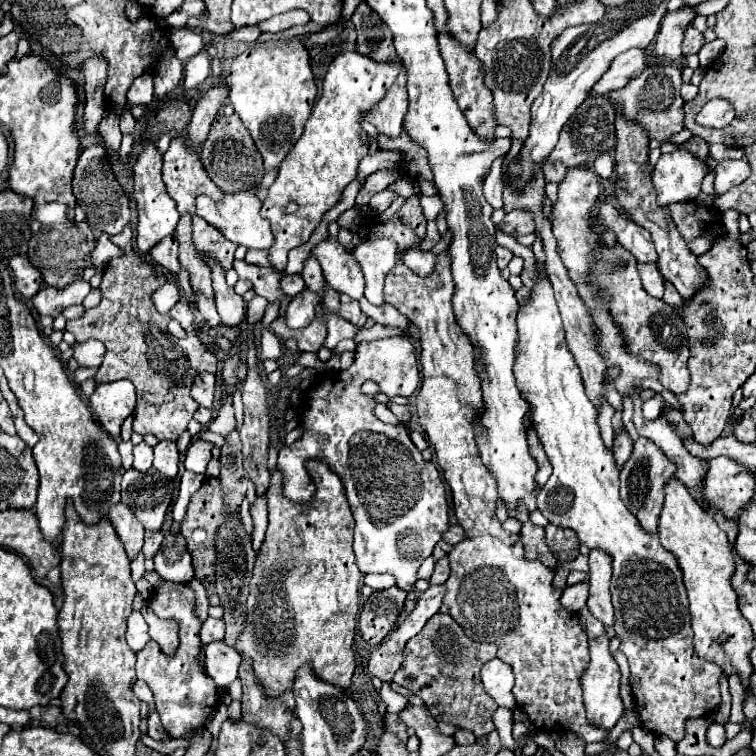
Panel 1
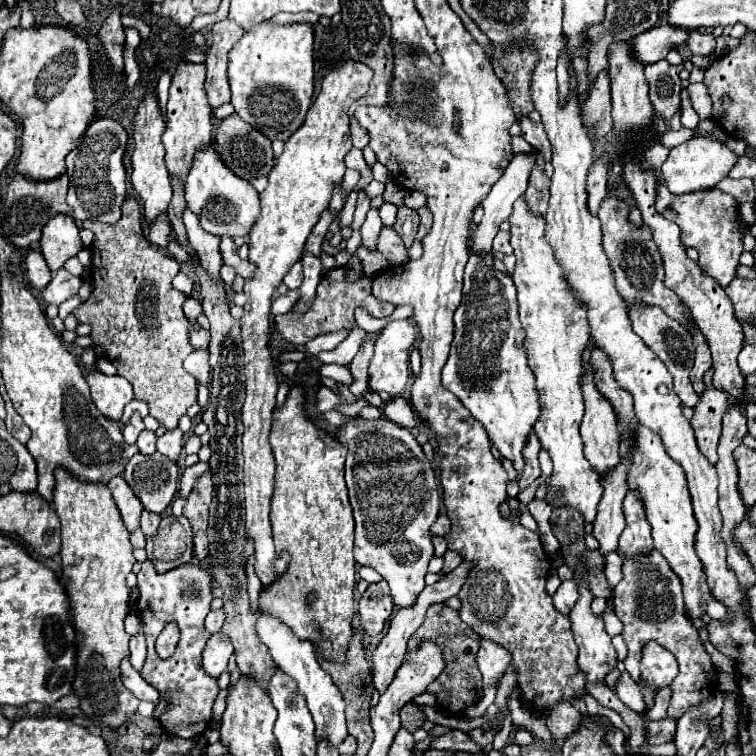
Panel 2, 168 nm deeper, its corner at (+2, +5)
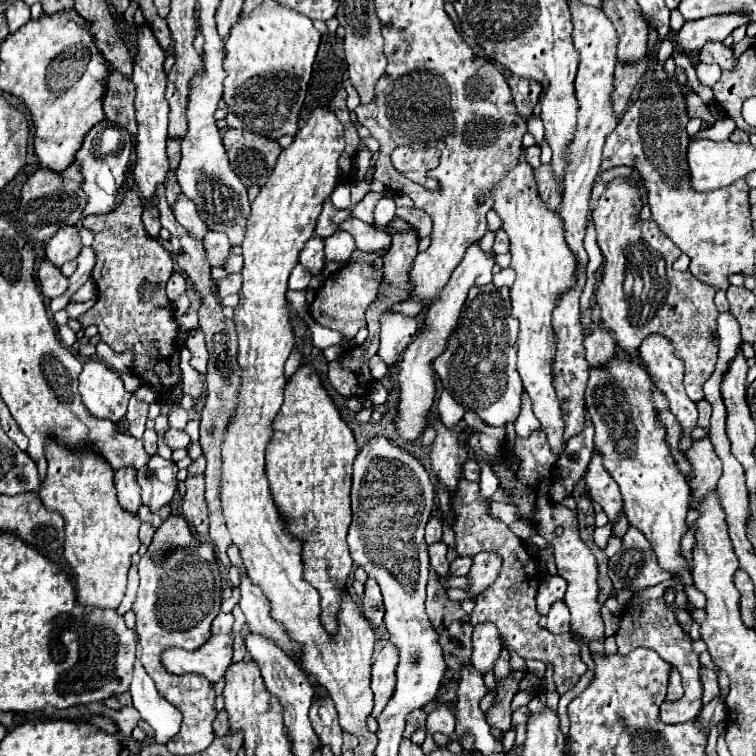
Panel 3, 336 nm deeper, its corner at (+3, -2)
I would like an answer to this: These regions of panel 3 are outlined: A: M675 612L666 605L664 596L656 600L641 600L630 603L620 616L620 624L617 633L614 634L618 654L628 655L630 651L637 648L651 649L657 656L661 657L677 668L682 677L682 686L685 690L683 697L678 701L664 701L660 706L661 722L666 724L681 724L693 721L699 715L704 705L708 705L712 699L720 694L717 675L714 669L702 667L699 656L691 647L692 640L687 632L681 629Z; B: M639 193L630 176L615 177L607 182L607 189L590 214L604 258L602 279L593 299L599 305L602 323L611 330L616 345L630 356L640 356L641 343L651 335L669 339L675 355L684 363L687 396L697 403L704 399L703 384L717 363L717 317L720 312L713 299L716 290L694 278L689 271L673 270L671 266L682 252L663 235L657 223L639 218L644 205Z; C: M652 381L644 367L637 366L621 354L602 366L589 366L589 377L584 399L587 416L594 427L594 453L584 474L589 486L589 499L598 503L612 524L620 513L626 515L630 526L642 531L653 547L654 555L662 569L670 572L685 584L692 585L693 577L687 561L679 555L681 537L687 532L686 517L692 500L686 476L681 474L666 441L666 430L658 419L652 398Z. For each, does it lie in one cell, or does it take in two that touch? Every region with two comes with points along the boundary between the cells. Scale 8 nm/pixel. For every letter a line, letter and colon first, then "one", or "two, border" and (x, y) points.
A: two, border (701, 666), (698, 673), (701, 677), (702, 693), (700, 700), (703, 705)
B: one
C: two, border (594, 452), (596, 451), (600, 455), (604, 468), (619, 488), (624, 512)

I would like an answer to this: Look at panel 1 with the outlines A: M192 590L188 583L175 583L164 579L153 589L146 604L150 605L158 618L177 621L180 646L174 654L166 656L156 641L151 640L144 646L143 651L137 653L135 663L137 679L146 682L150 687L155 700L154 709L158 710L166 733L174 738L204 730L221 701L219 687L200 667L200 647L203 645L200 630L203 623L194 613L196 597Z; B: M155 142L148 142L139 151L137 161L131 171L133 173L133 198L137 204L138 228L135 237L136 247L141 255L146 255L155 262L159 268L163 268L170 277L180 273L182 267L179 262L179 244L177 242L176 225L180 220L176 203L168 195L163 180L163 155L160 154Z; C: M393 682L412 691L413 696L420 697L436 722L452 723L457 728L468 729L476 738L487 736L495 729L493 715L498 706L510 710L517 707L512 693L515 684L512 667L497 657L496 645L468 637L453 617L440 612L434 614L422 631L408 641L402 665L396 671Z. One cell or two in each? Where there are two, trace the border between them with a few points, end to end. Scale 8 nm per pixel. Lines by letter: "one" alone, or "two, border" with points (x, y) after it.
A: one
B: two, border (174, 232), (168, 233), (157, 241), (149, 249), (148, 255)
C: two, border (496, 656), (488, 660), (480, 668), (479, 674), (483, 689), (499, 705)

